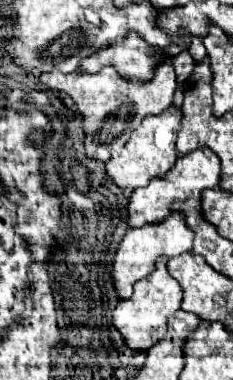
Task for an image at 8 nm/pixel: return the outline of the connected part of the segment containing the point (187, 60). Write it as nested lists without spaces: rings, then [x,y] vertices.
[[[184,50],[182,54],[172,56],[172,66],[176,70],[176,82],[184,84],[194,70],[194,62],[192,62],[192,56],[188,54],[188,50]]]

